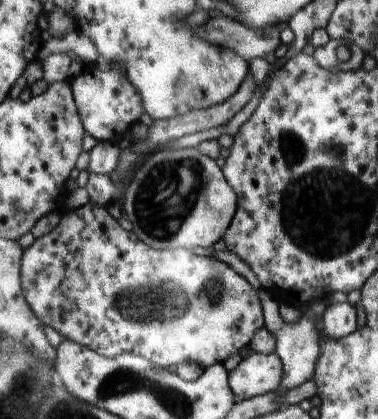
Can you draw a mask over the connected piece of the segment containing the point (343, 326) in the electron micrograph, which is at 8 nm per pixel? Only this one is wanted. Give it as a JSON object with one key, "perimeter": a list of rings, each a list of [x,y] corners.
{"perimeter":[[[347,302],[329,304],[323,318],[321,318],[321,326],[323,326],[323,334],[333,340],[347,338],[349,334],[353,334],[359,328],[357,326],[357,312]]]}

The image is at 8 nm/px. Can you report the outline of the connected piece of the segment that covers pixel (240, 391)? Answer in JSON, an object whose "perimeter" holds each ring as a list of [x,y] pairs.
{"perimeter":[[[249,352],[241,362],[229,372],[229,386],[237,402],[265,396],[267,392],[277,392],[283,380],[283,362],[273,354]]]}

